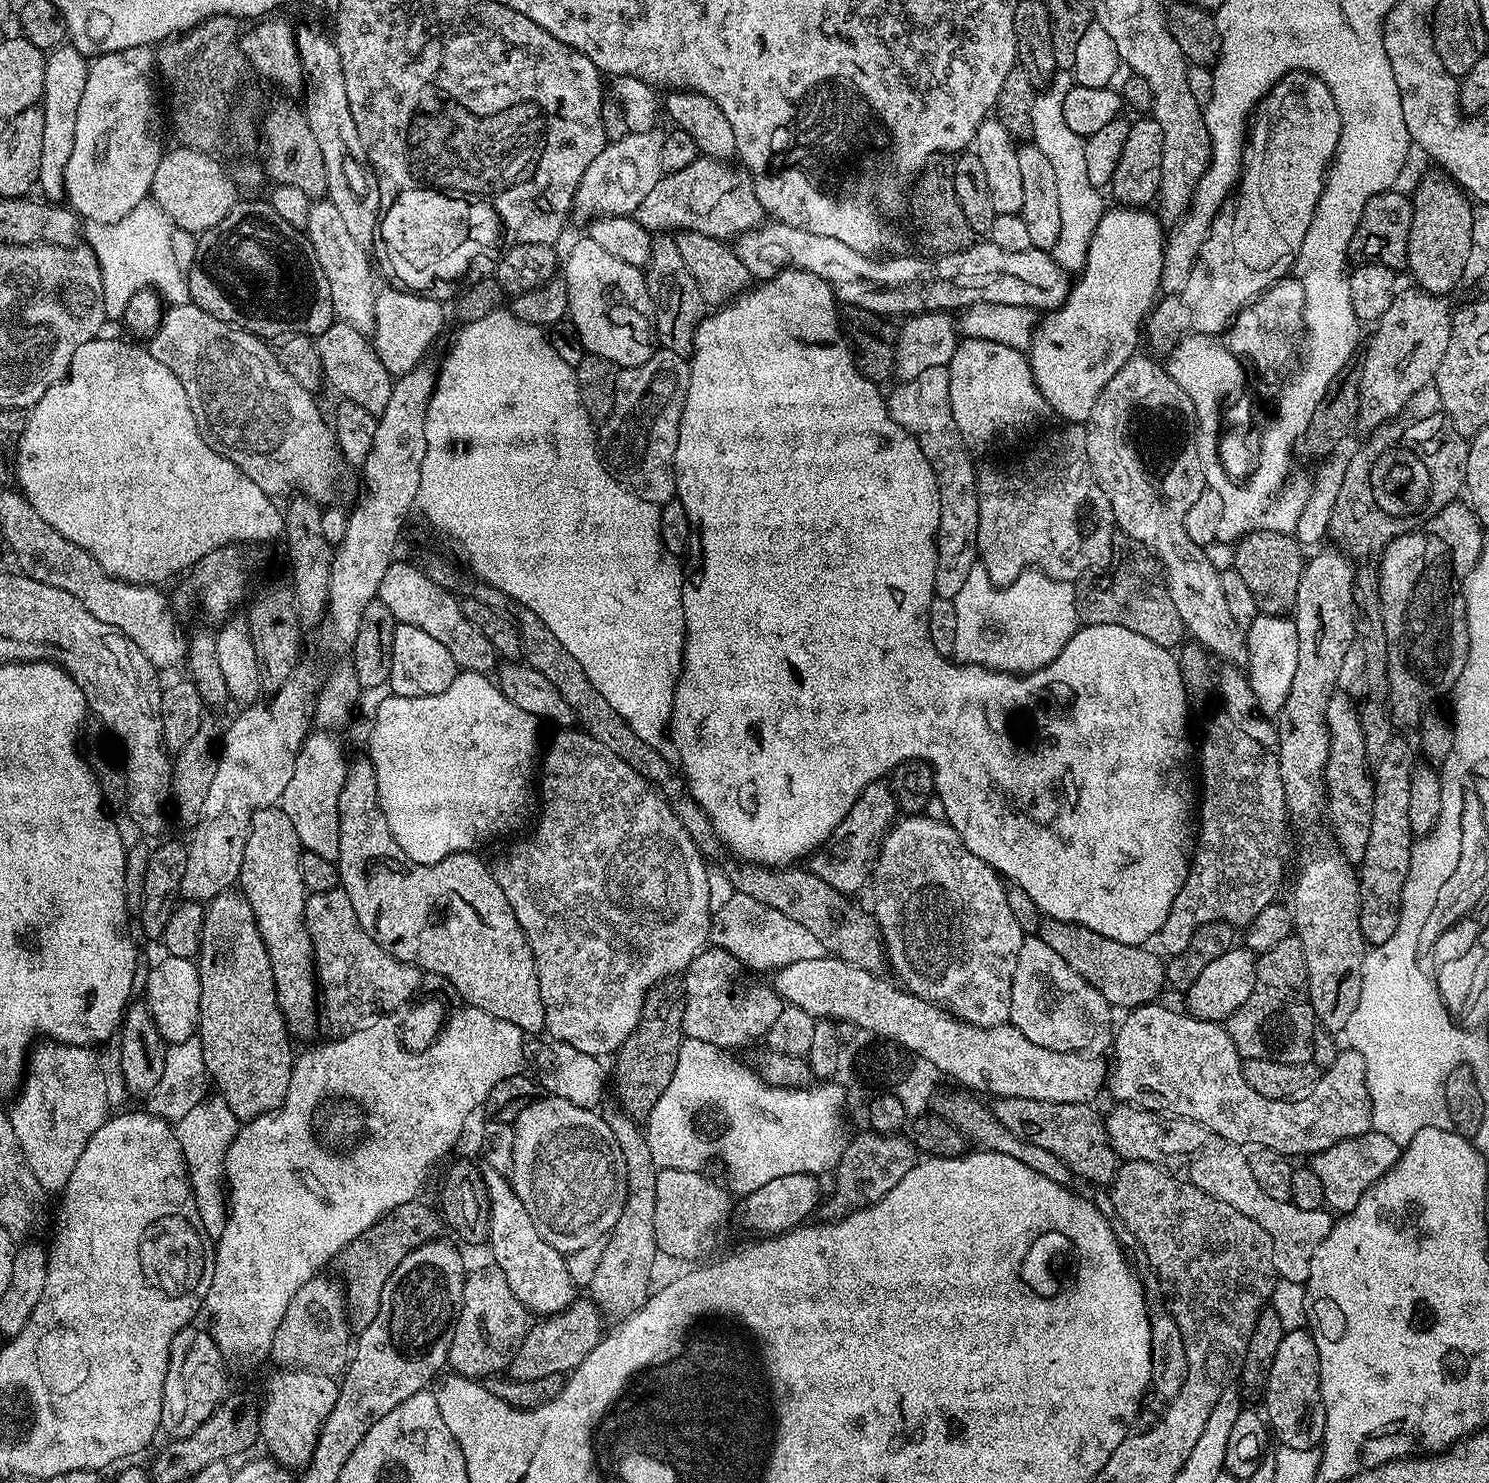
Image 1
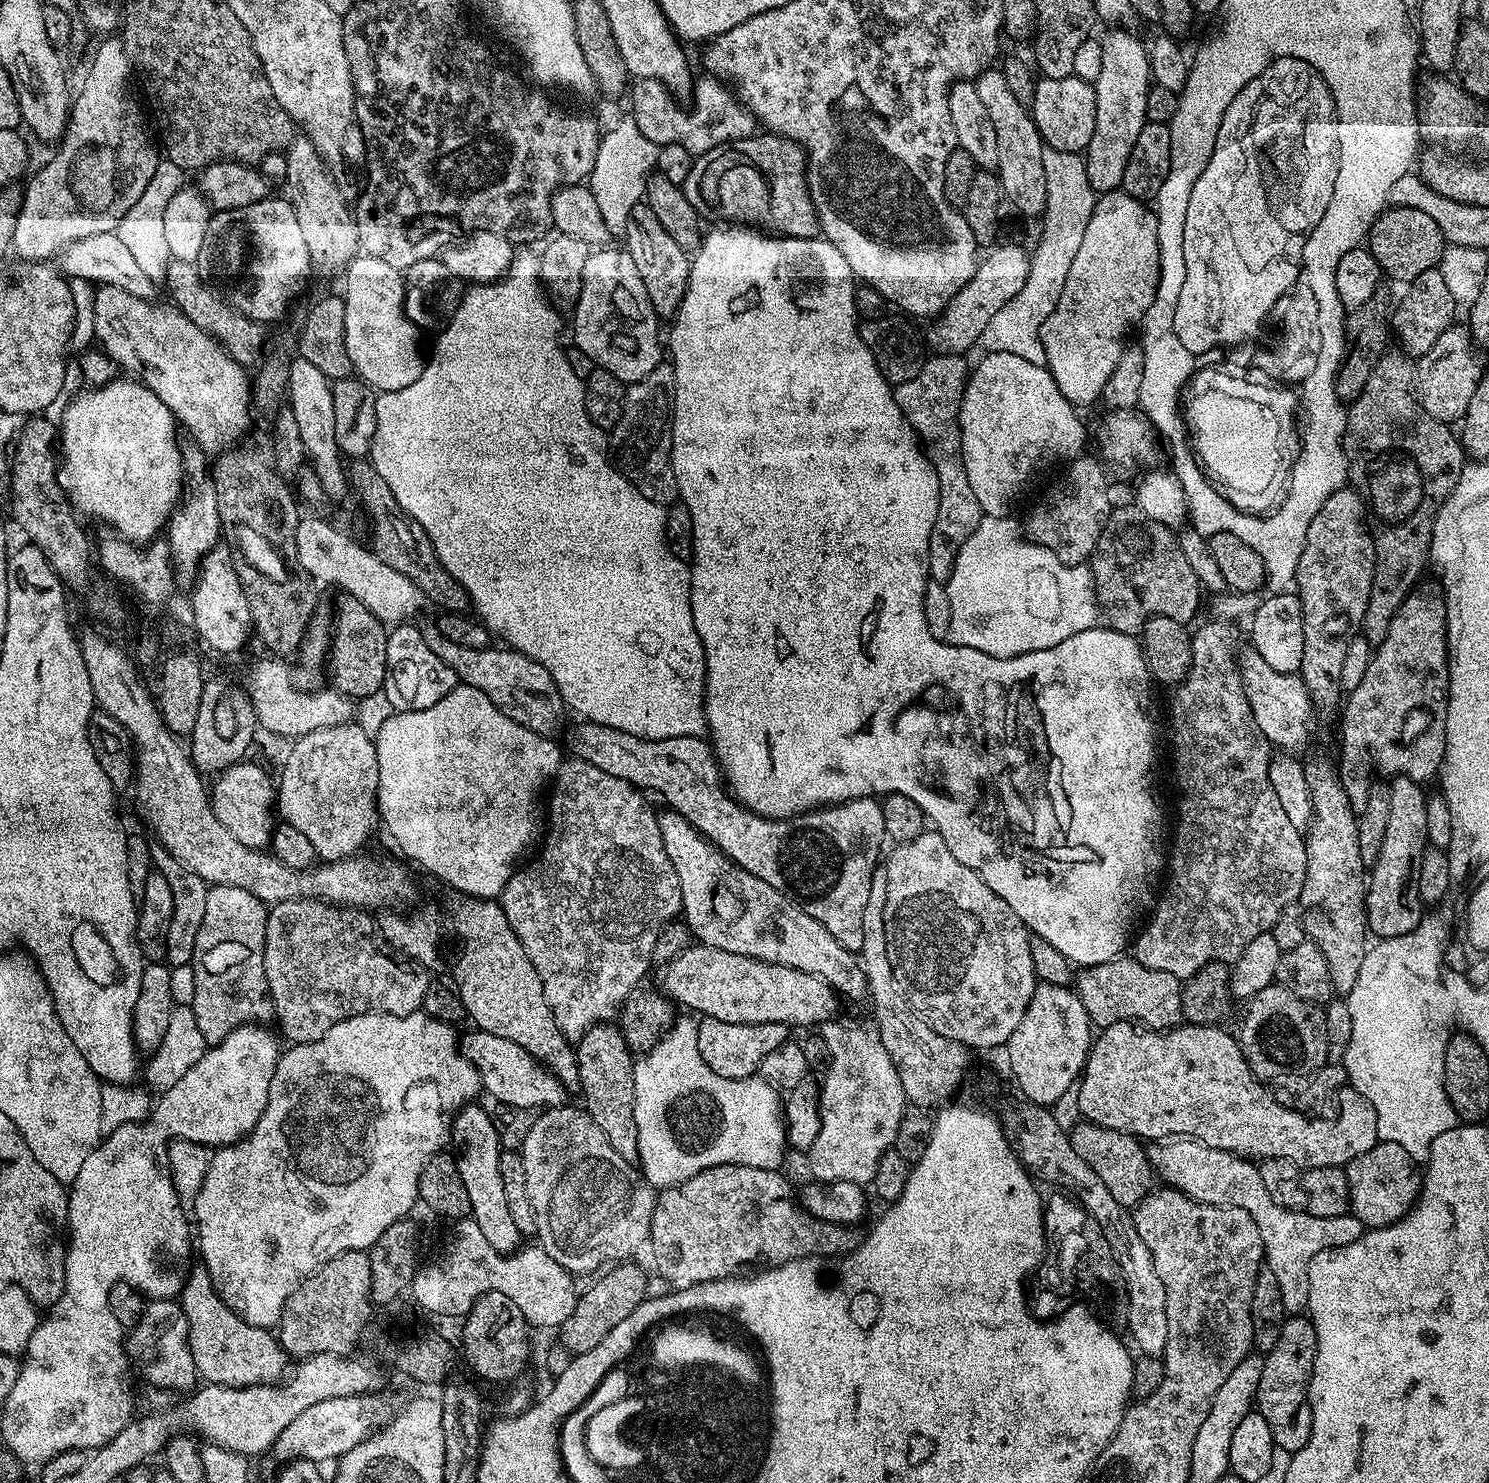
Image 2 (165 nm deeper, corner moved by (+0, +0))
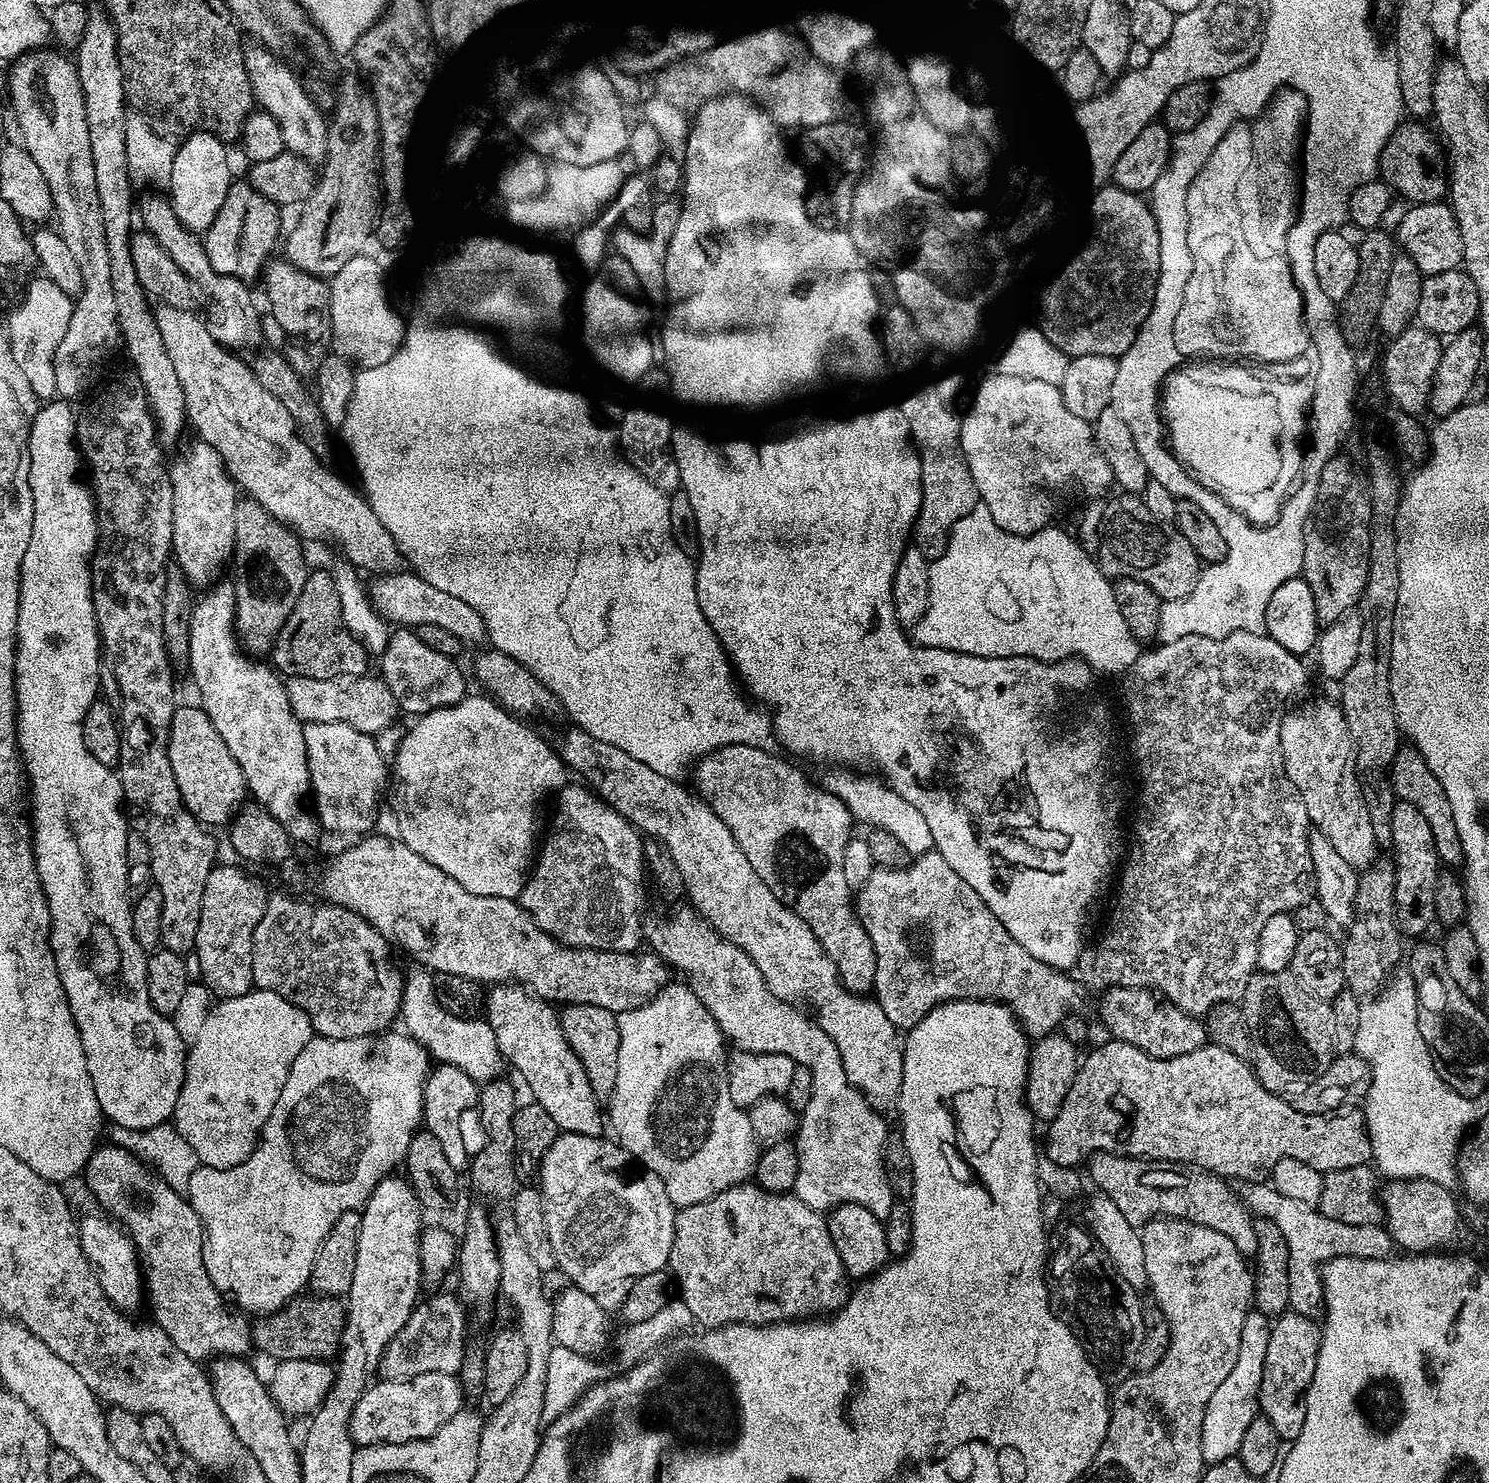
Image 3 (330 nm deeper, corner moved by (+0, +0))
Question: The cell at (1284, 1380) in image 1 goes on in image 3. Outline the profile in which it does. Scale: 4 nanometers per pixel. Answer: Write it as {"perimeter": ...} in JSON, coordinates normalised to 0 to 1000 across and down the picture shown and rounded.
{"perimeter":[[[867,883],[856,888],[854,893],[853,908],[850,908],[850,918],[848,921],[846,951],[858,964],[860,972],[867,972],[874,967],[874,959],[877,959],[876,941],[882,929],[887,900],[888,895],[884,891]]]}

